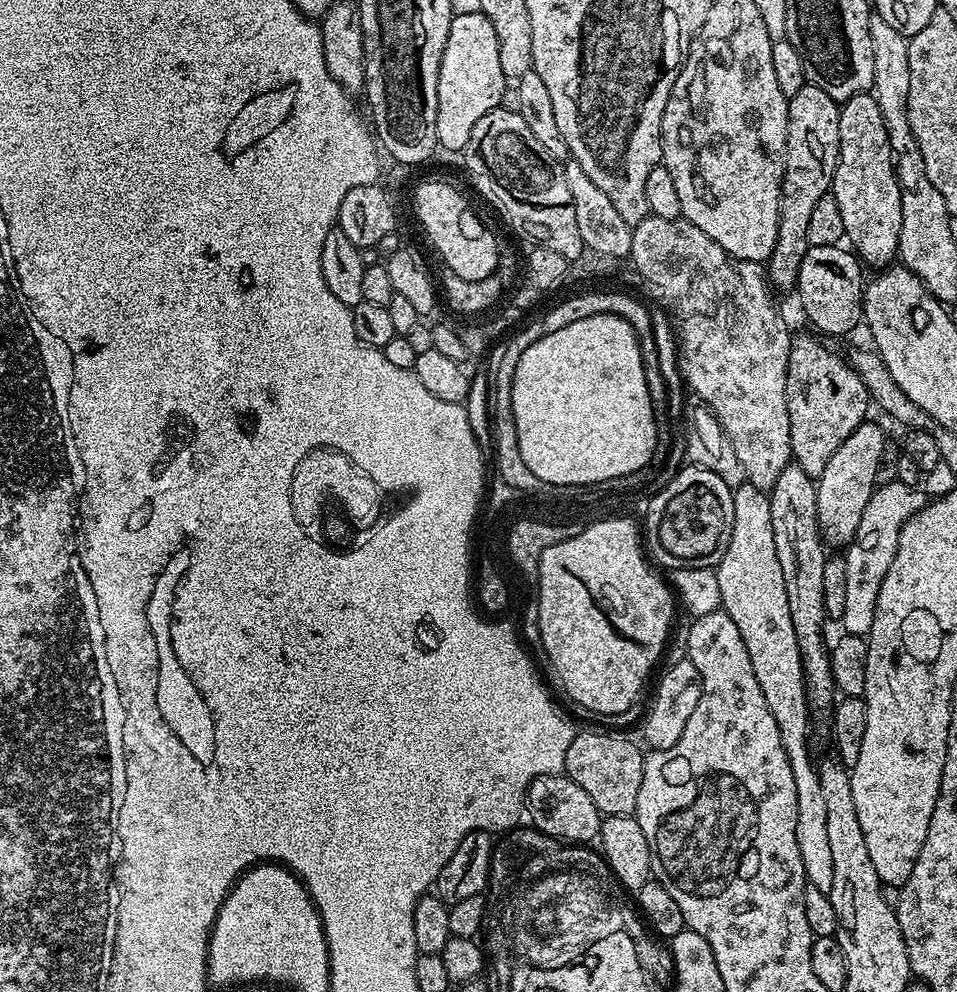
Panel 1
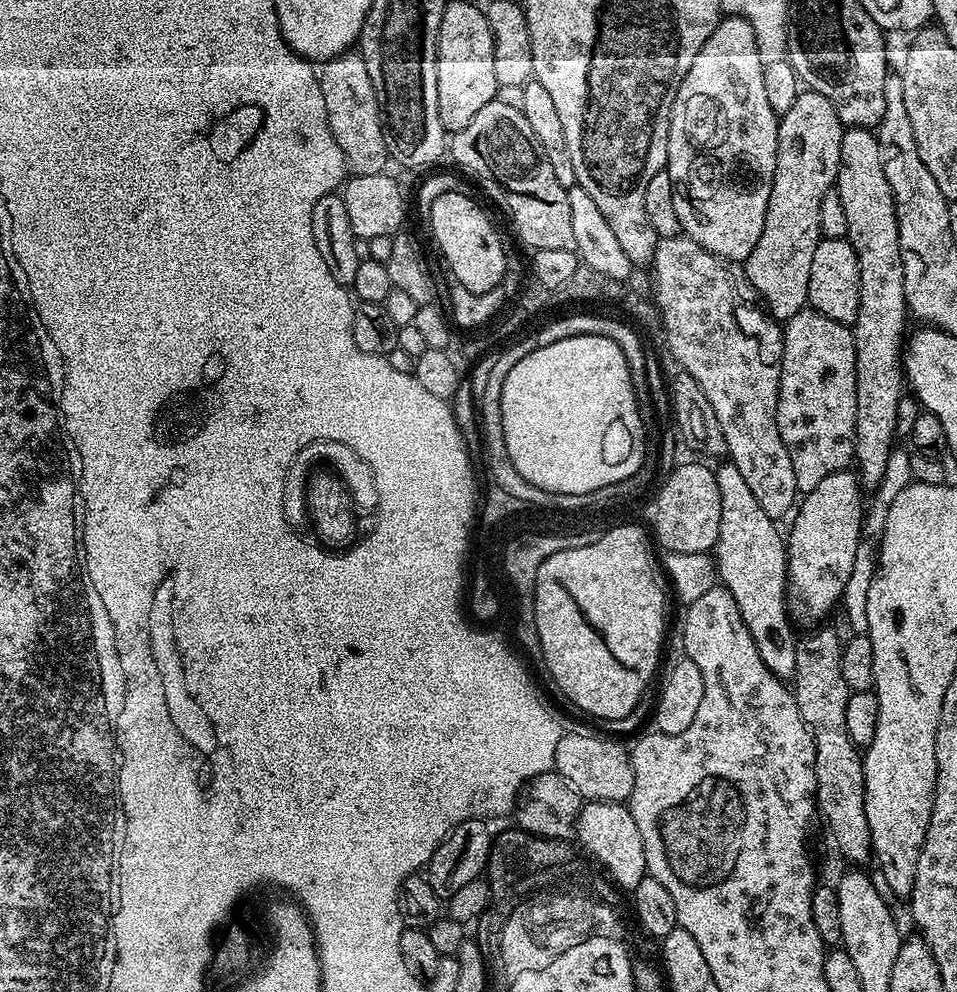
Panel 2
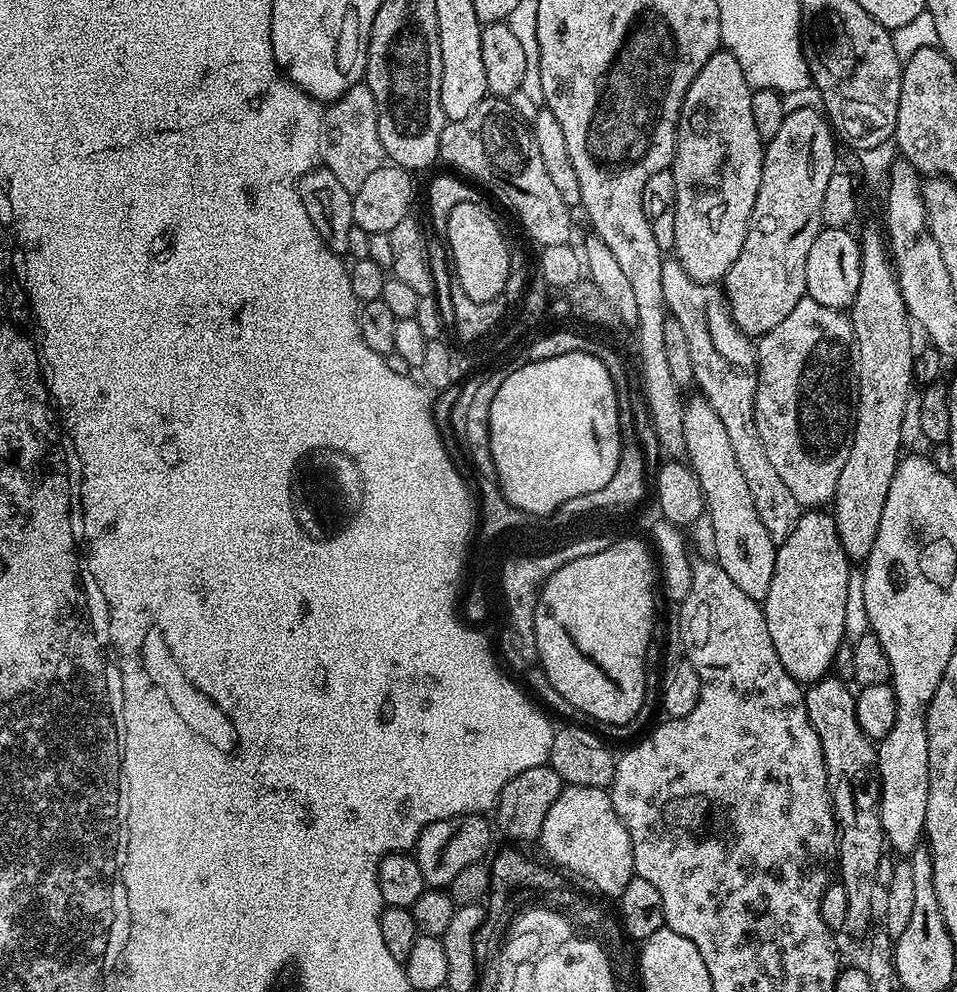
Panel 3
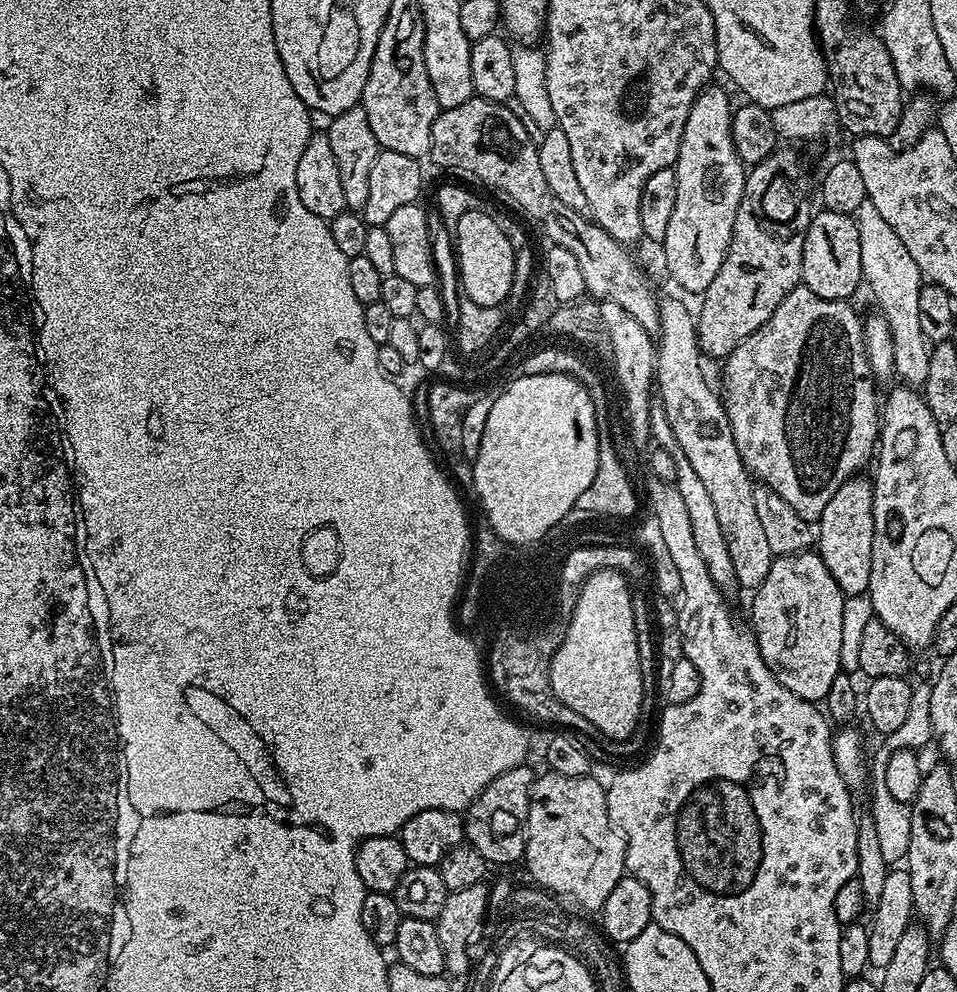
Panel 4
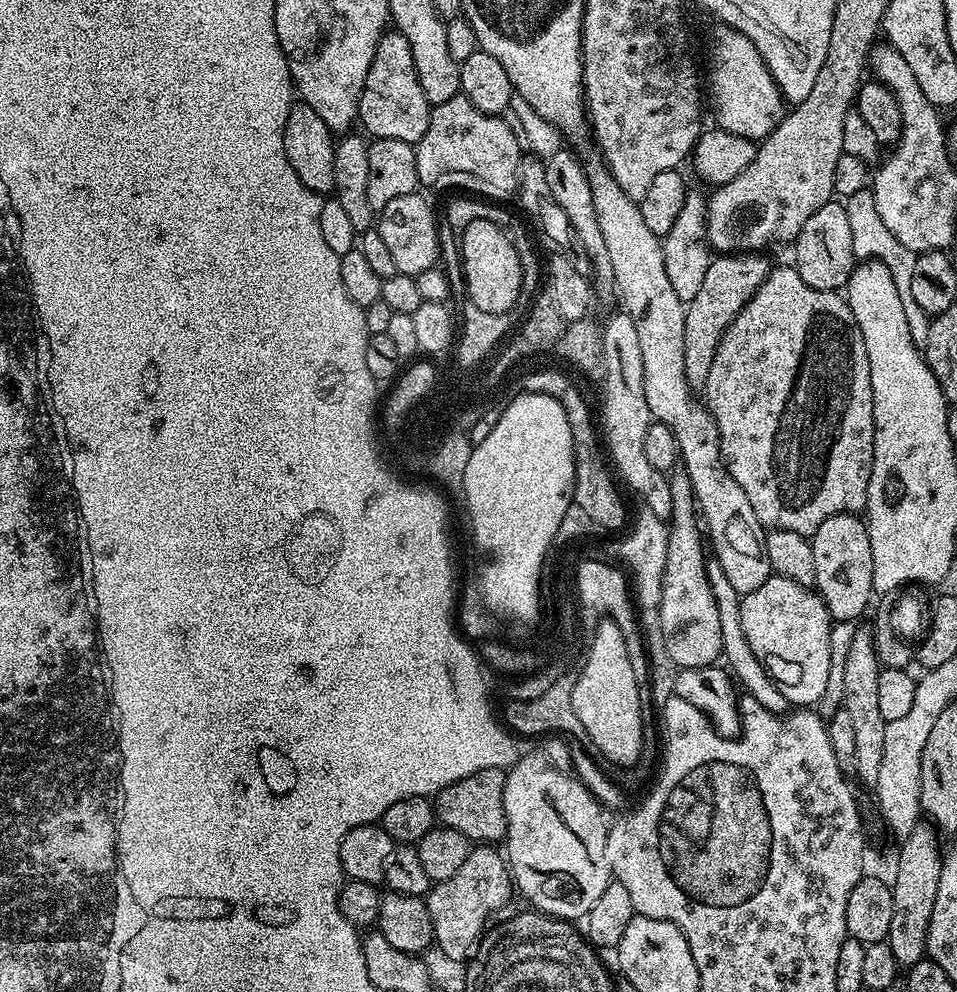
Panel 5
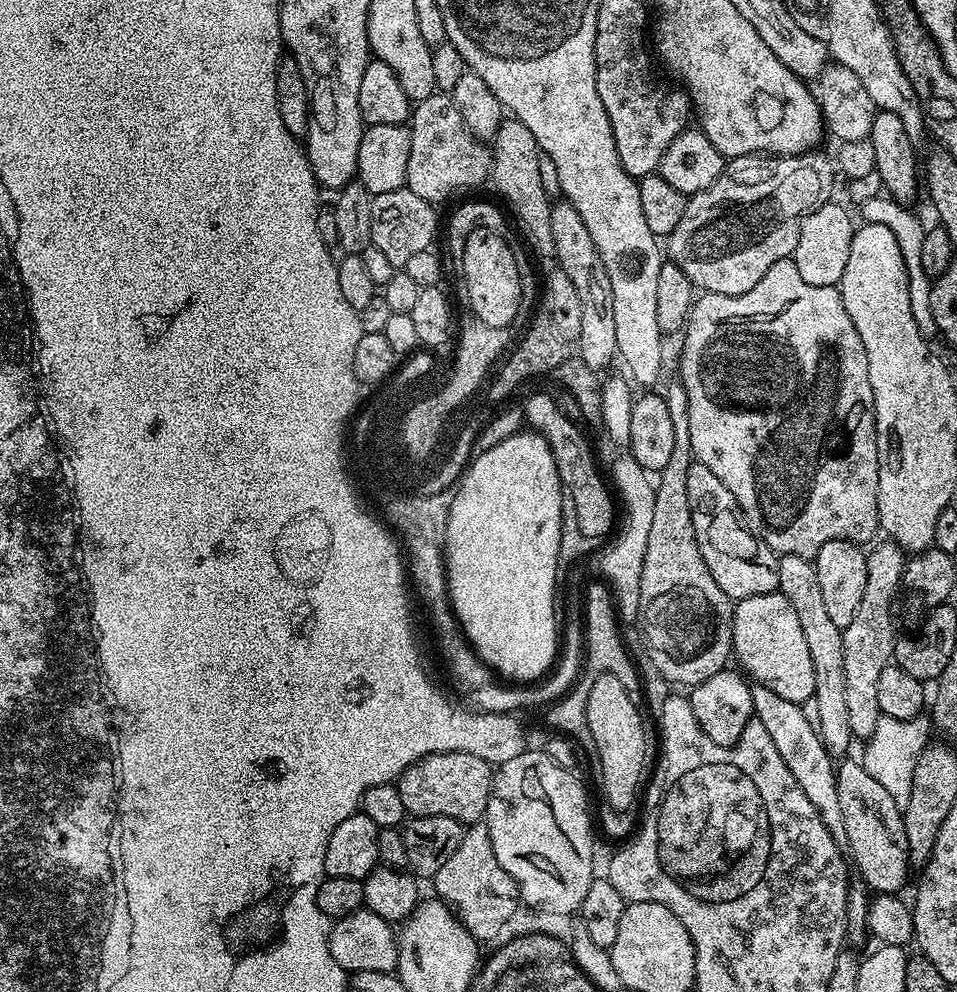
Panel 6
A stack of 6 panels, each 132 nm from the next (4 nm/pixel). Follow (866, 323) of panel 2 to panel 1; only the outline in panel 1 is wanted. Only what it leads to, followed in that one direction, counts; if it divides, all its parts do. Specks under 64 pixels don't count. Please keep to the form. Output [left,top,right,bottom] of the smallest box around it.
[830,92,902,265]

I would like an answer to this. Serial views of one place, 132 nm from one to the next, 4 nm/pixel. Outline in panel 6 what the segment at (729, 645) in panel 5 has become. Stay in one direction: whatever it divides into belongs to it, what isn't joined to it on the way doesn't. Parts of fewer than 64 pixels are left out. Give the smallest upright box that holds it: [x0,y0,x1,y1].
[752,683,846,842]

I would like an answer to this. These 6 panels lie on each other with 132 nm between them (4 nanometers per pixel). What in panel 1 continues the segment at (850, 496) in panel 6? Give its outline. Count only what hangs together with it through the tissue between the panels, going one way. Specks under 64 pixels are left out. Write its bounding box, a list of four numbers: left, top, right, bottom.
[786,335,870,478]

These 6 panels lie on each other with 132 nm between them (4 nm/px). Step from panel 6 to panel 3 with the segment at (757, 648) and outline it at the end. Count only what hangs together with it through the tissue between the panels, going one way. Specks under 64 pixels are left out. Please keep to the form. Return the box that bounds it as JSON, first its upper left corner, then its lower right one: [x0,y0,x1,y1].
[762,510,850,685]

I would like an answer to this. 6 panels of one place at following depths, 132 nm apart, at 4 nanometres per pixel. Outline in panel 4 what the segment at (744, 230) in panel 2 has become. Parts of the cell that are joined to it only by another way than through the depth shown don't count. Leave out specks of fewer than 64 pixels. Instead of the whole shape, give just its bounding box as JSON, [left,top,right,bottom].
[662,86,746,294]

